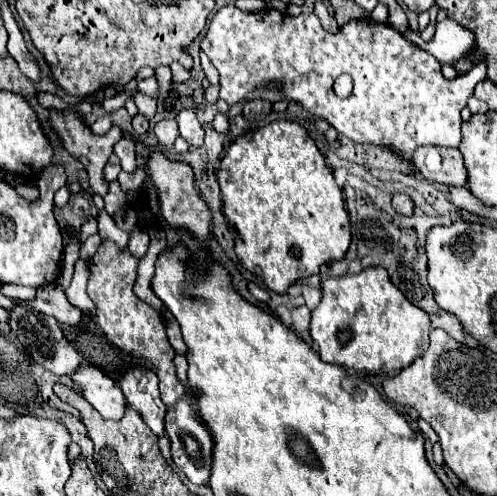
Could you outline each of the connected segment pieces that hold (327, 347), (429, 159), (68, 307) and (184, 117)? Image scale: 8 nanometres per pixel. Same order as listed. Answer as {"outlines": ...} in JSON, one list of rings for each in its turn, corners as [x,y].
{"outlines":[[[[368,267],[356,275],[348,273],[326,279],[322,283],[322,301],[312,311],[310,321],[310,335],[318,345],[322,361],[340,365],[344,369],[368,371],[368,373],[394,373],[412,365],[412,361],[416,357],[422,357],[428,349],[428,331],[430,331],[430,319],[426,311],[412,305],[402,295],[402,291],[396,289],[384,267]]],[[[422,147],[412,155],[416,173],[428,181],[438,181],[444,185],[468,185],[468,171],[464,169],[464,157],[458,149],[448,147]]],[[[52,283],[52,285],[42,285],[38,289],[38,295],[36,299],[32,301],[36,303],[36,309],[40,313],[46,313],[46,315],[52,315],[56,317],[56,321],[62,325],[78,325],[80,319],[82,319],[82,311],[72,305],[68,299],[66,299],[66,293],[64,293],[64,287],[60,283]]],[[[182,109],[182,111],[178,113],[178,131],[180,131],[180,137],[186,139],[186,143],[188,143],[192,149],[202,147],[204,131],[202,131],[202,125],[200,125],[194,109]]]]}

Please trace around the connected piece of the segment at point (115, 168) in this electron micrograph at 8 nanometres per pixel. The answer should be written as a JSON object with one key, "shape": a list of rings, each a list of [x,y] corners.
{"shape":[[[116,155],[110,157],[110,161],[106,163],[106,169],[104,169],[104,177],[108,181],[116,181],[118,179],[118,173],[120,173],[120,161]]]}

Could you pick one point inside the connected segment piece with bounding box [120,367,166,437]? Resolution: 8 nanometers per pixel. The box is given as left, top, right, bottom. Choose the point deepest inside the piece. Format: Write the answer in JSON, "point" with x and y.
{"point":[140,386]}

